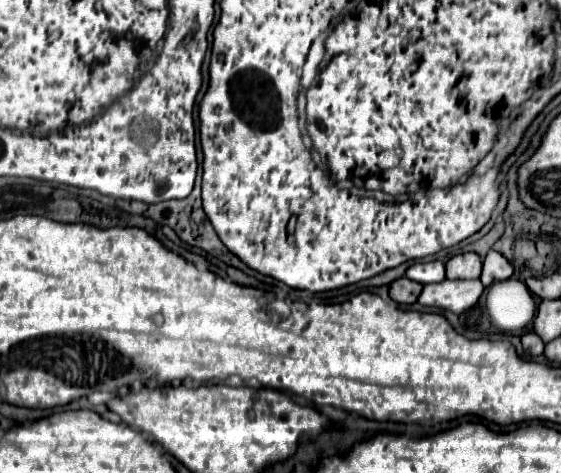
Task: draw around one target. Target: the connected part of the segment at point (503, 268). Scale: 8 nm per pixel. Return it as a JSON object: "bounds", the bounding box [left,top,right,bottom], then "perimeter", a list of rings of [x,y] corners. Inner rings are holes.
{"bounds":[480,250,514,288],"perimeter":[[[490,250],[490,252],[486,254],[486,258],[484,258],[484,270],[482,270],[480,280],[482,280],[482,284],[488,288],[488,286],[494,284],[494,282],[508,280],[508,278],[512,276],[512,272],[514,272],[512,264],[510,264],[500,252]]]}

